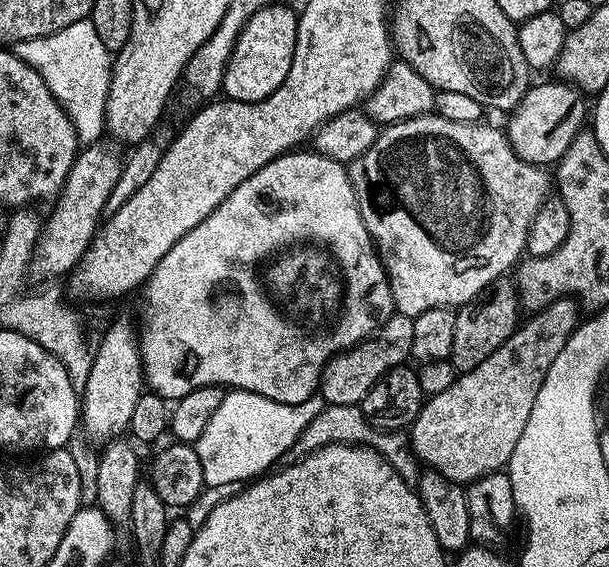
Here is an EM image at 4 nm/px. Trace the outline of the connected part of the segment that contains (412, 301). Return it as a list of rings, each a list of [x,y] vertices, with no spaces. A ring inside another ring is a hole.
[[[432,112],[422,114],[419,118],[410,118],[404,122],[393,122],[384,125],[378,131],[373,144],[369,146],[369,152],[365,152],[360,158],[354,158],[349,164],[351,175],[351,187],[355,193],[355,199],[361,212],[361,220],[369,232],[375,249],[379,251],[379,258],[383,262],[383,270],[387,273],[387,283],[391,289],[391,301],[398,313],[416,318],[430,310],[442,310],[444,308],[458,308],[475,301],[491,283],[508,273],[507,269],[514,267],[524,257],[527,249],[527,237],[543,203],[549,197],[547,191],[547,173],[542,166],[535,166],[527,162],[515,153],[511,142],[502,129],[488,124],[453,124],[453,120],[440,118]]]

